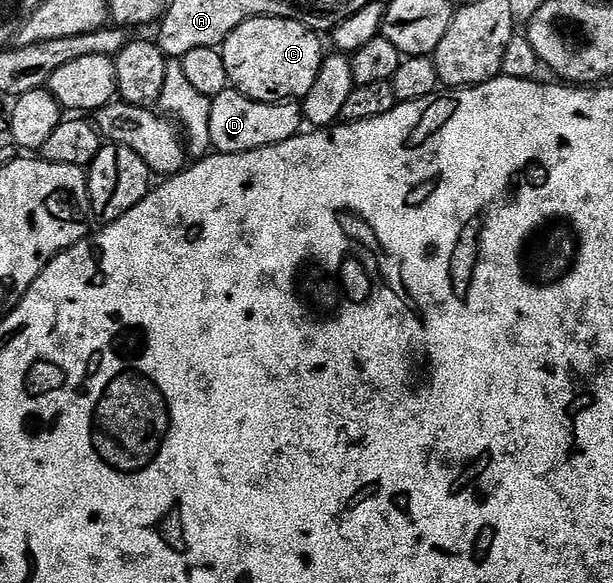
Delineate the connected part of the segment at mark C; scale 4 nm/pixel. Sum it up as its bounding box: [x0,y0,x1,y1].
[222,18,325,102]

